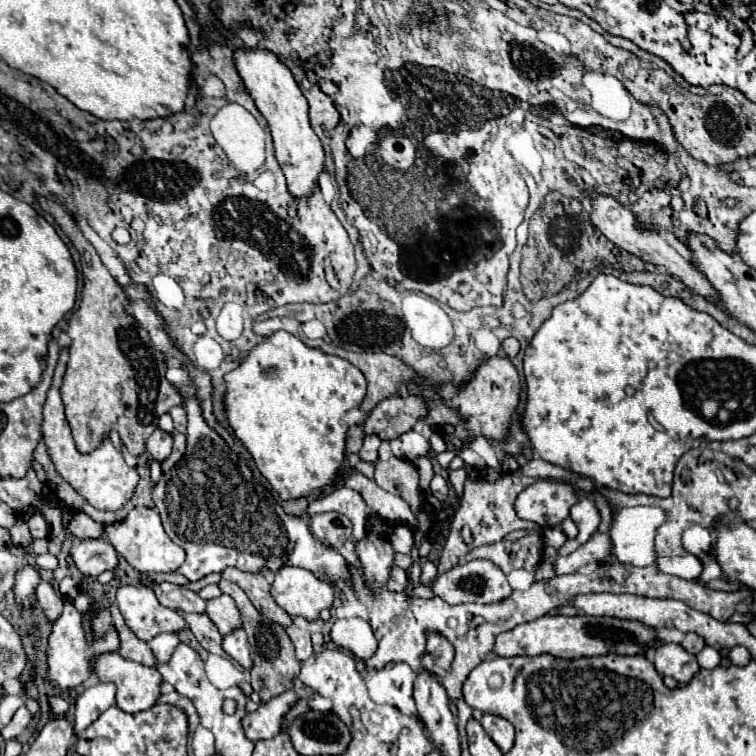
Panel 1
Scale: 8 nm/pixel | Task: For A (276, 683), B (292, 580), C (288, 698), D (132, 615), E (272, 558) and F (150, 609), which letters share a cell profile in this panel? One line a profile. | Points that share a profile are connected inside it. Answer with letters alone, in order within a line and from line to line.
A
B
C
D F
E

